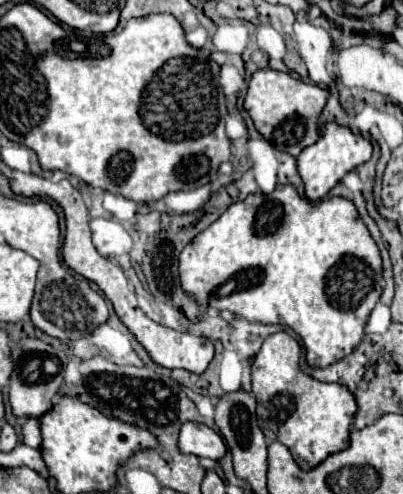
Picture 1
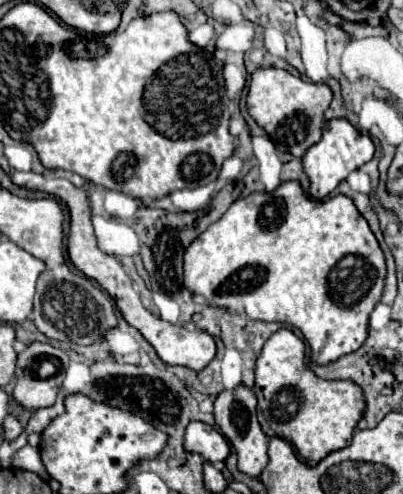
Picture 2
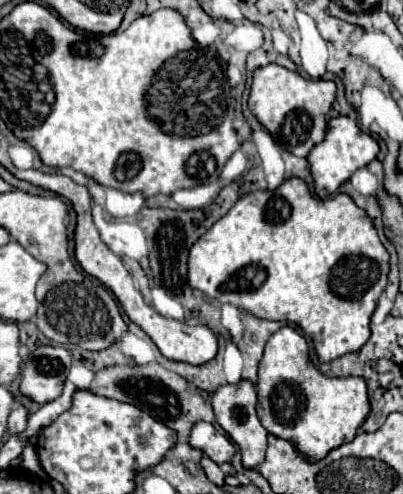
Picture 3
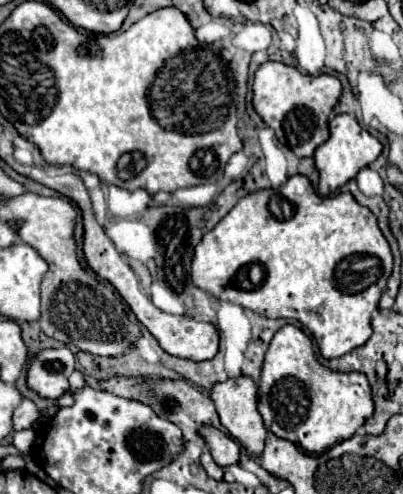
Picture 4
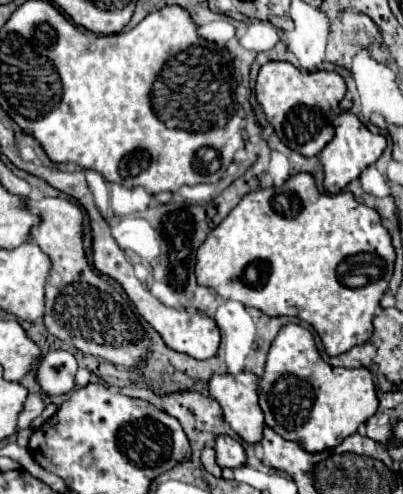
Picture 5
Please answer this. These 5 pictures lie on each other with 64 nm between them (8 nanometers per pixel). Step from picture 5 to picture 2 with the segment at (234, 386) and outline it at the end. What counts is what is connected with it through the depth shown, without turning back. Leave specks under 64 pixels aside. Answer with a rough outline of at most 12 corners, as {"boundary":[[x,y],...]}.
{"boundary":[[240,384],[214,400],[214,418],[238,454],[238,470],[258,478],[268,438],[256,394]]}

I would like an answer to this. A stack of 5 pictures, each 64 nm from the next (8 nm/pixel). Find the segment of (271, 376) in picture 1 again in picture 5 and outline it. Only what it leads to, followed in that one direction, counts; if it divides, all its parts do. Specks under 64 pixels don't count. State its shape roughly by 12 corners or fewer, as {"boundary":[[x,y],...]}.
{"boundary":[[286,324],[260,378],[266,424],[308,452],[378,410],[368,368]]}

